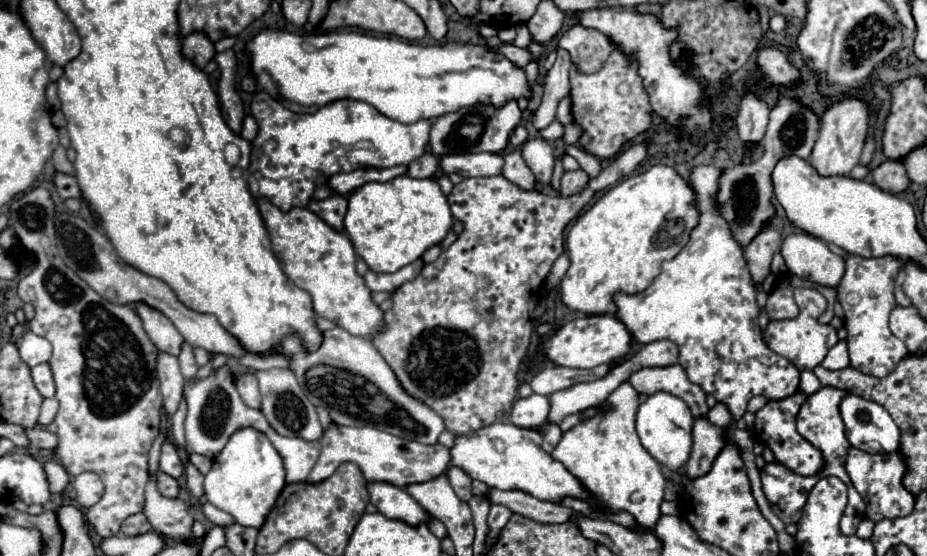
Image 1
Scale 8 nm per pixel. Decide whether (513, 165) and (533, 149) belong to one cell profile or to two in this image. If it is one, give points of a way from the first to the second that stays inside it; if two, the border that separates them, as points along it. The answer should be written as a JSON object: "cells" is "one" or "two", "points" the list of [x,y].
{"cells":"two","points":[[518,149],[521,152],[522,158],[524,159],[526,166],[530,168],[532,174],[536,177],[538,184]]}

